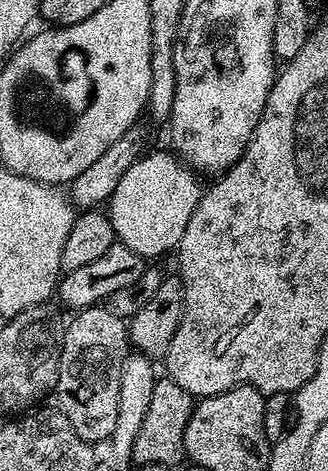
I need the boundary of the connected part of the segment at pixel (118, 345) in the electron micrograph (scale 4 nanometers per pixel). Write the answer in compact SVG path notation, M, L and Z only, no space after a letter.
M104 304L87 306L84 310L79 311L73 318L76 319L74 319L72 323L70 321L67 323L64 331L64 341L61 344L60 371L57 373L57 382L54 389L54 397L56 396L55 405L64 413L66 420L70 420L74 432L78 432L78 436L82 436L82 440L93 444L99 444L99 442L107 443L114 432L114 424L118 421L118 380L122 380L122 360L130 352L129 323L125 321L125 319L118 317L112 309Z

